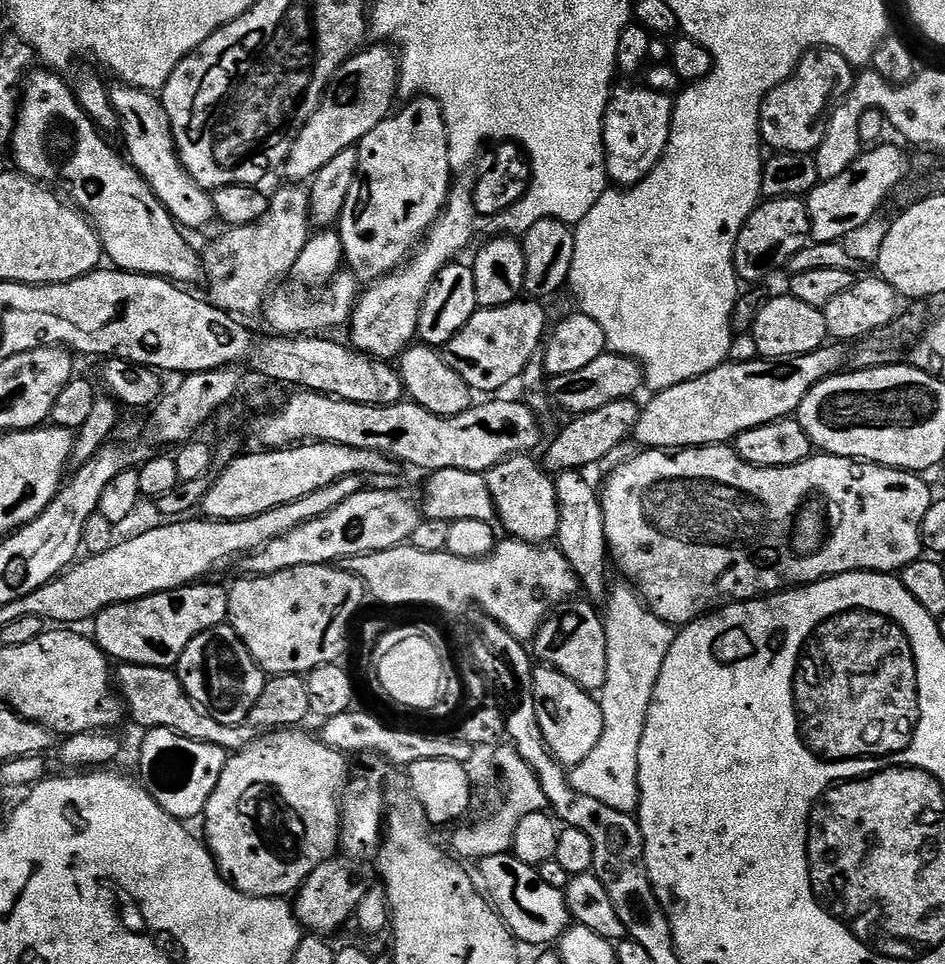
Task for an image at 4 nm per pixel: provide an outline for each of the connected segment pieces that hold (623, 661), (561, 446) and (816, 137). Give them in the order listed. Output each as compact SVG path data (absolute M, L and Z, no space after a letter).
M620 582L616 589L609 591L606 596L606 605L608 609L603 609L602 619L604 629L606 630L606 682L604 687L598 693L598 703L602 710L602 738L598 738L598 746L594 746L594 750L590 750L590 755L582 762L574 765L570 772L570 779L574 790L578 790L578 794L586 794L586 798L595 798L598 802L602 802L602 806L610 806L610 810L618 810L619 812L635 813L640 806L640 787L638 786L638 746L642 742L642 730L646 726L646 714L652 705L652 694L654 686L658 680L658 674L662 668L662 662L666 660L666 654L670 652L670 646L674 642L677 629L671 624L667 624L662 618L655 616L649 610L647 604L640 598L639 592L627 583Z
M635 399L610 402L602 410L590 414L573 416L568 425L552 440L552 445L542 455L542 463L549 473L574 472L585 470L591 464L600 464L624 439L631 437L636 430L641 405Z
M813 48L804 53L796 69L784 79L762 102L760 111L760 139L765 145L772 147L773 153L789 152L790 154L812 154L818 146L822 146L822 138L826 138L826 126L830 126L830 118L834 110L850 94L854 83L854 66L842 54L832 48Z

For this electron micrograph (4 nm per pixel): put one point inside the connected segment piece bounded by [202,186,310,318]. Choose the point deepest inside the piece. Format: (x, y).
(242, 267)

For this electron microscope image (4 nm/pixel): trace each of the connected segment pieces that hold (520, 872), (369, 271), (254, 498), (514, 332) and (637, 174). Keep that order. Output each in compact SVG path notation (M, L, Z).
M494 854L475 865L479 887L521 945L552 946L570 926L564 893L544 882L533 865L511 854Z
M418 96L405 104L401 112L374 126L355 149L356 173L340 211L338 231L347 271L360 282L380 280L411 257L440 216L454 184L446 122L438 102Z
M305 442L291 448L255 451L249 456L237 455L231 459L223 465L221 472L224 473L211 481L209 492L198 507L207 519L254 518L266 514L266 510L274 510L274 506L286 506L286 502L306 498L306 494L314 494L314 490L322 490L322 486L330 486L347 476L392 476L398 469L397 461L387 456L337 444Z
M521 298L506 306L480 308L472 315L470 322L466 322L466 326L454 334L452 341L443 345L442 355L446 366L450 366L454 374L462 374L476 394L496 394L511 380L519 381L524 367L541 351L546 336L544 308L540 304L543 303L532 298Z
M647 86L639 87L617 87L604 116L604 161L608 167L608 179L616 186L631 186L646 179L662 158L670 138L673 97L664 96Z

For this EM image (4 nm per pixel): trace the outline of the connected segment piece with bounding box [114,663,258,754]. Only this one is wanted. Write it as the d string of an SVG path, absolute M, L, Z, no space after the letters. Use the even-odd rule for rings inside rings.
M117 663L114 668L114 684L126 705L127 715L130 720L132 716L134 723L141 724L141 729L174 730L186 738L194 738L194 742L213 744L229 754L241 752L258 738L257 729L247 722L234 726L214 722L214 718L210 718L202 709L197 708L196 703L184 693L180 679L173 669Z

